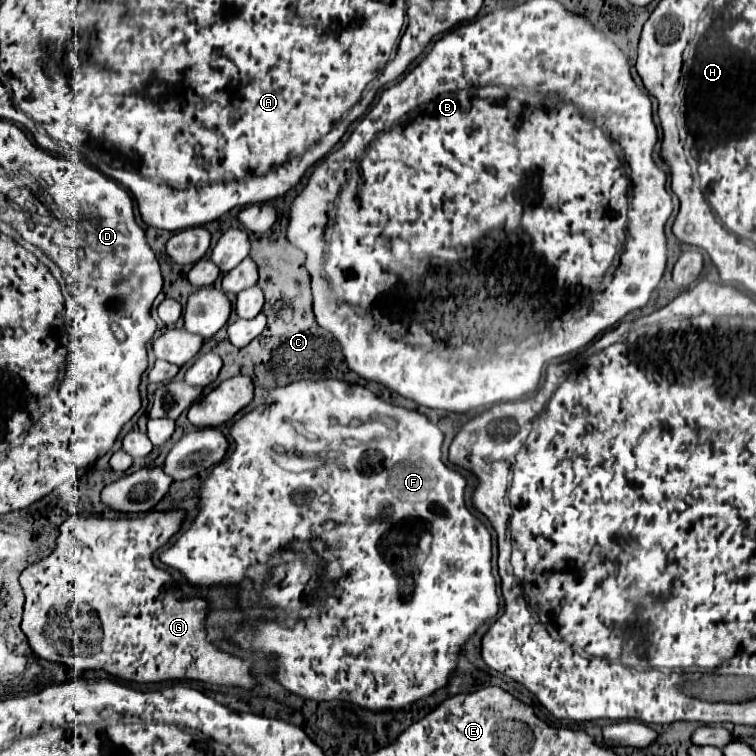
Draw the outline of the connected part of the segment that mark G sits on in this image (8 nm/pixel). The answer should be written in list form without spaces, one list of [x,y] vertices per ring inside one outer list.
[[[146,512],[144,514],[119,516],[114,520],[106,520],[106,518],[100,516],[85,516],[80,513],[70,516],[60,526],[58,544],[56,544],[54,552],[46,558],[34,562],[32,566],[28,566],[20,574],[20,584],[22,584],[24,596],[26,596],[24,614],[22,614],[22,632],[28,636],[30,648],[40,658],[46,658],[50,662],[64,662],[64,664],[68,664],[76,670],[106,670],[108,674],[120,676],[122,680],[130,680],[130,682],[162,682],[162,680],[172,680],[172,678],[188,678],[188,680],[202,680],[202,682],[210,682],[210,684],[230,684],[230,686],[252,688],[254,678],[248,672],[248,664],[242,662],[240,658],[234,658],[226,652],[220,652],[212,644],[212,638],[204,632],[202,620],[206,616],[206,602],[202,602],[202,600],[180,602],[178,596],[174,594],[170,574],[166,574],[164,570],[158,570],[152,564],[152,554],[156,552],[156,548],[160,548],[162,544],[166,544],[170,540],[170,536],[180,528],[182,518],[184,518],[182,512]]]

